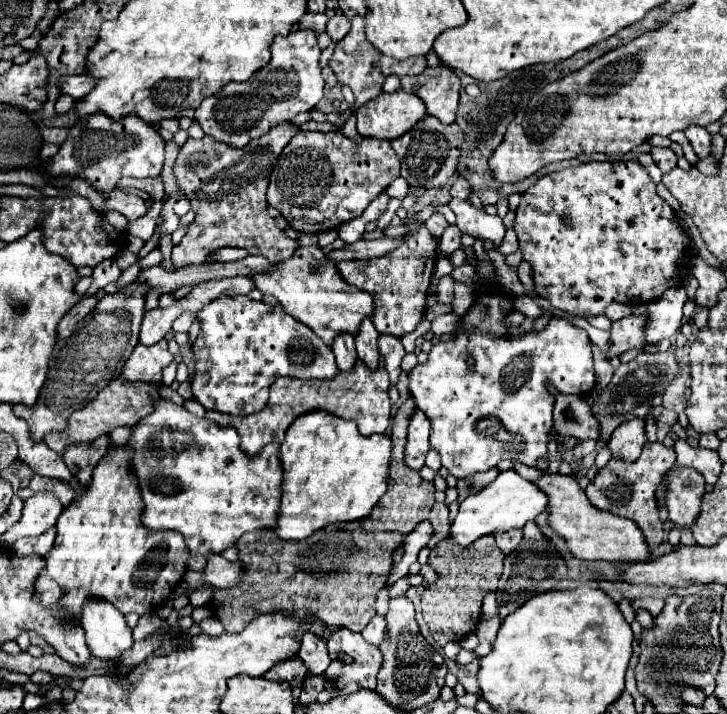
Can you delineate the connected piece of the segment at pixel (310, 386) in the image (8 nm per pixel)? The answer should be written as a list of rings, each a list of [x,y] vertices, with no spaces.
[[[380,359],[380,365],[376,371],[368,369],[364,361],[356,361],[350,373],[338,371],[332,381],[302,381],[292,377],[280,377],[270,387],[270,399],[266,409],[260,413],[252,413],[248,417],[232,417],[231,414],[207,410],[205,417],[221,427],[236,427],[242,437],[242,449],[248,455],[256,455],[262,451],[264,445],[272,441],[272,437],[284,441],[284,433],[290,427],[290,423],[306,411],[312,409],[324,409],[328,413],[334,413],[342,419],[352,419],[358,423],[358,429],[364,437],[374,433],[384,433],[390,425],[390,399],[388,399],[388,373],[384,369],[384,359]]]

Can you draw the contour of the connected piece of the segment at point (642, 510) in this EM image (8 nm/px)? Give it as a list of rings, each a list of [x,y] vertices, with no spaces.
[[[658,441],[647,442],[638,461],[634,461],[634,463],[616,461],[616,457],[612,457],[608,461],[608,465],[604,469],[600,469],[596,473],[596,477],[590,481],[590,485],[586,487],[586,495],[592,501],[592,505],[596,505],[598,509],[606,509],[610,513],[634,519],[640,525],[640,529],[644,531],[648,545],[654,549],[664,539],[664,527],[660,523],[658,509],[656,509],[656,489],[658,489],[664,473],[674,465],[674,459],[676,459],[676,455],[674,455],[673,448],[668,448]]]

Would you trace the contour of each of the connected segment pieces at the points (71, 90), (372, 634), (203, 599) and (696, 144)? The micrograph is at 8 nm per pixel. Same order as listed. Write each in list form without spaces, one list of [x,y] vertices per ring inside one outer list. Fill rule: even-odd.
[[[74,75],[74,77],[64,77],[60,89],[62,93],[72,95],[74,99],[82,99],[96,87],[96,83],[98,79],[94,79],[92,75]]]
[[[376,615],[364,629],[362,629],[362,637],[372,643],[372,645],[380,645],[384,639],[384,631],[386,631],[386,621],[384,617]]]
[[[206,583],[204,587],[200,587],[200,589],[196,589],[196,591],[190,593],[190,605],[194,605],[194,607],[208,605],[212,601],[212,597],[214,597],[214,589]]]
[[[688,125],[688,129],[684,129],[684,133],[686,133],[688,141],[692,143],[692,147],[700,159],[710,155],[710,133],[704,127]]]

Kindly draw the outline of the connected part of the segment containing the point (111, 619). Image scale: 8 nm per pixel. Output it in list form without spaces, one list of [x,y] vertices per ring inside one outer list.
[[[84,601],[80,625],[86,631],[86,645],[90,653],[98,659],[118,661],[120,653],[132,647],[132,629],[110,601]]]

